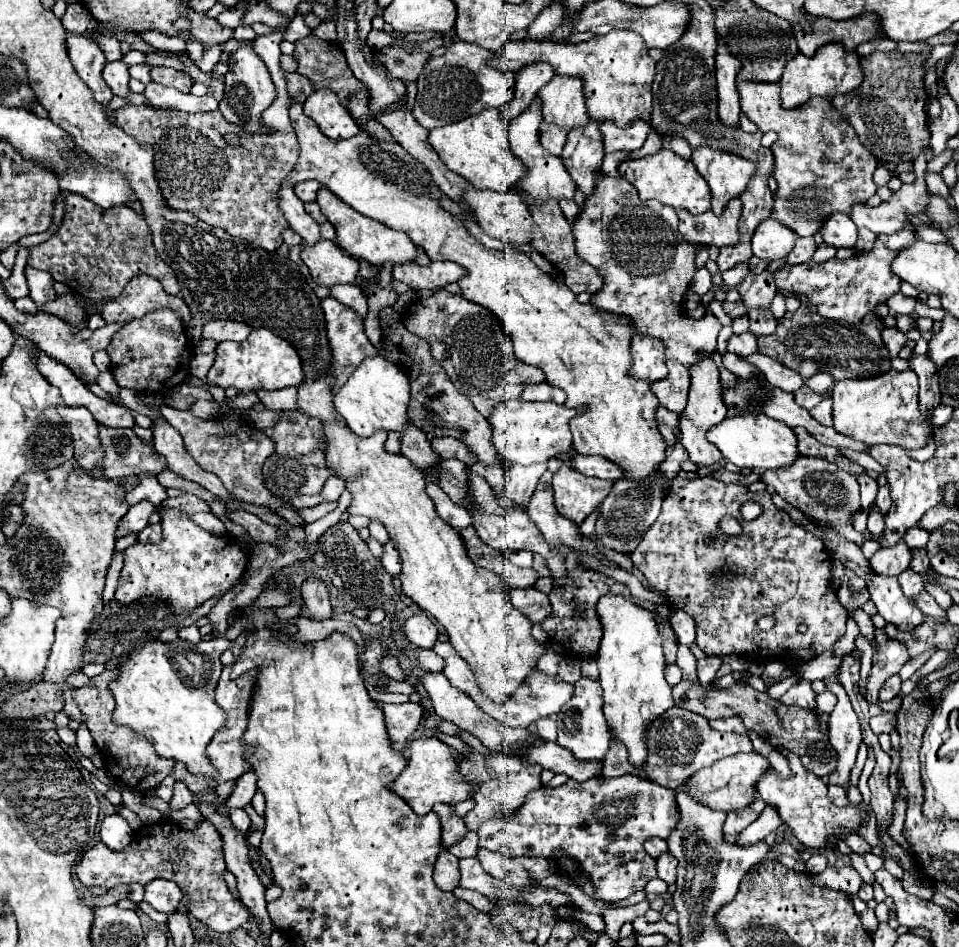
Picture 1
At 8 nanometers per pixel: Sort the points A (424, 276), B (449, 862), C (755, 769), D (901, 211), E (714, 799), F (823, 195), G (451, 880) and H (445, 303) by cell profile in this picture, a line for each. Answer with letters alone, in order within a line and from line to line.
A
B G
C E
D
F
H

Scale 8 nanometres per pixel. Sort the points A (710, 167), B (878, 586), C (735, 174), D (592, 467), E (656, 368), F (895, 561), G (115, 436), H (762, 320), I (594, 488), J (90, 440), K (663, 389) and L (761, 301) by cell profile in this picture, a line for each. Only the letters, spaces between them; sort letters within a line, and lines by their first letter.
A C
B
D
E
F
G
H
I
J
K
L

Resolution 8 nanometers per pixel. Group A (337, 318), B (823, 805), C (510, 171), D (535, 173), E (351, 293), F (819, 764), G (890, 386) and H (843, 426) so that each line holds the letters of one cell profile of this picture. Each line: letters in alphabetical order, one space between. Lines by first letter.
A
B
C
D
E
F
G H

